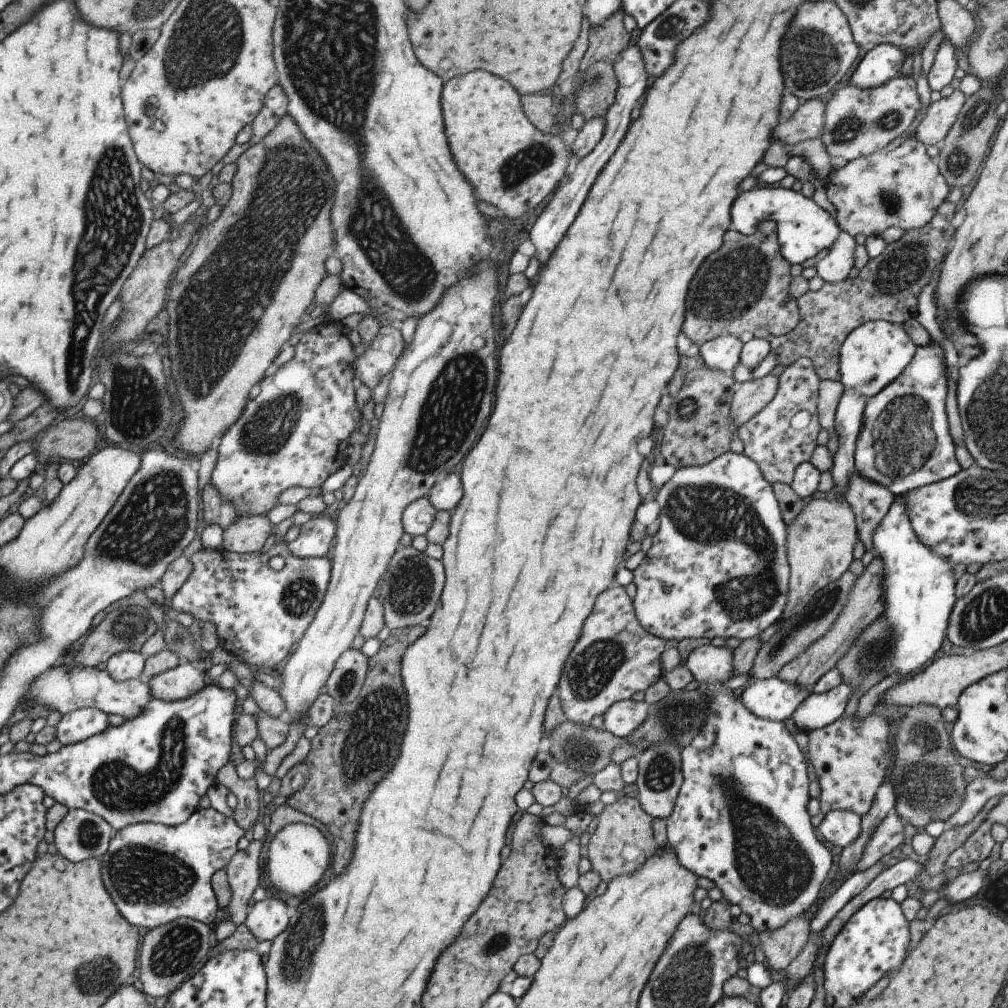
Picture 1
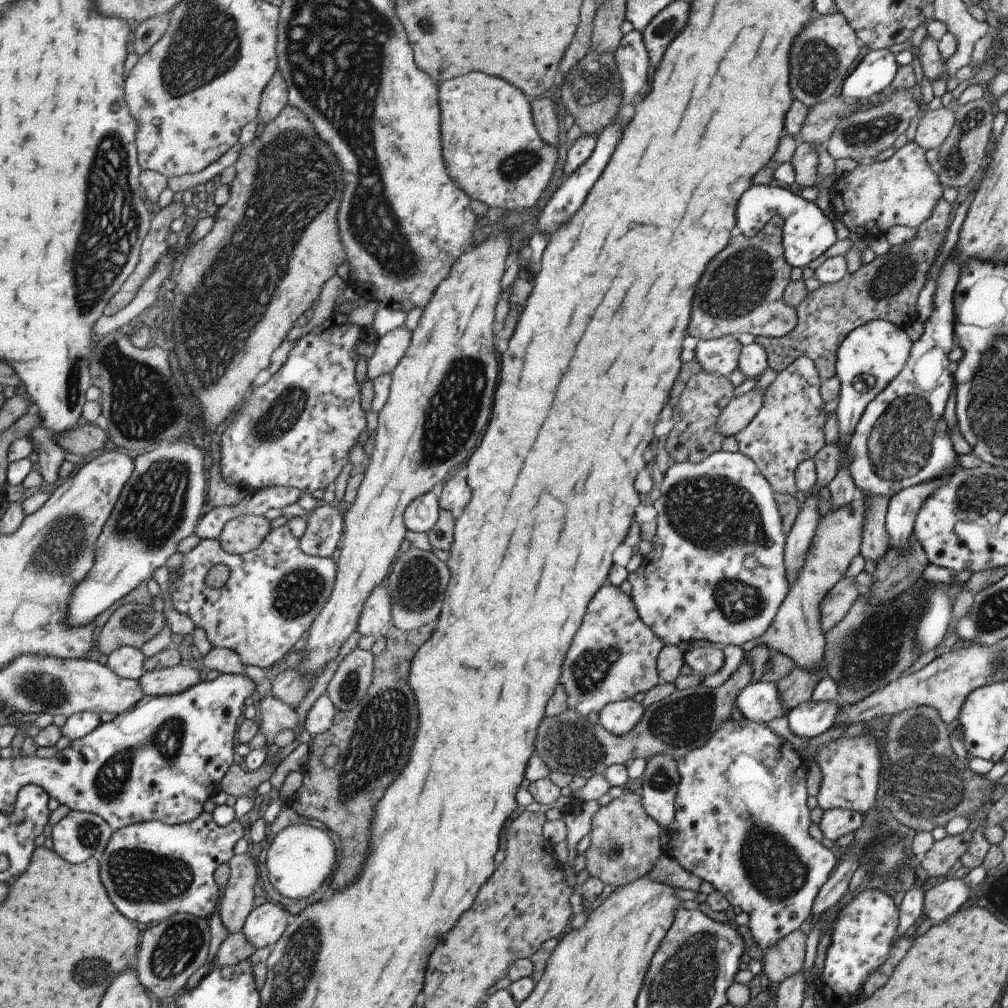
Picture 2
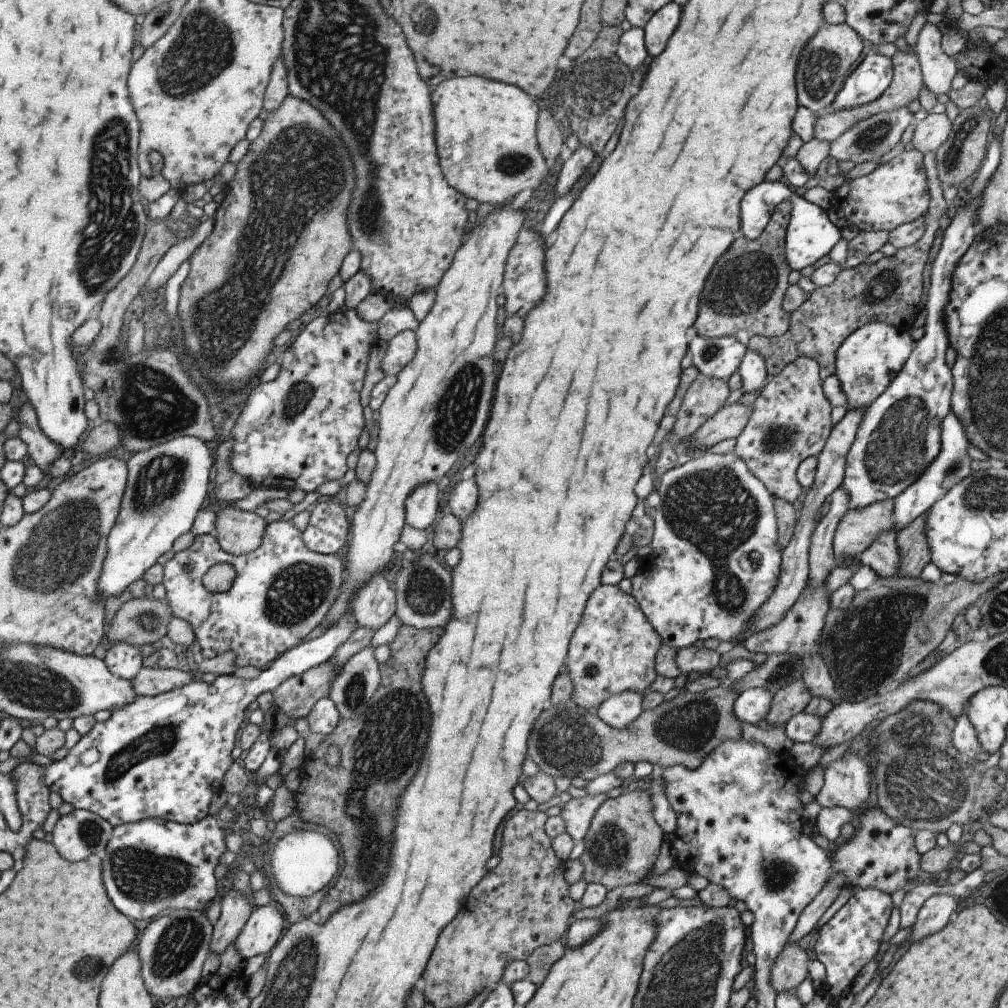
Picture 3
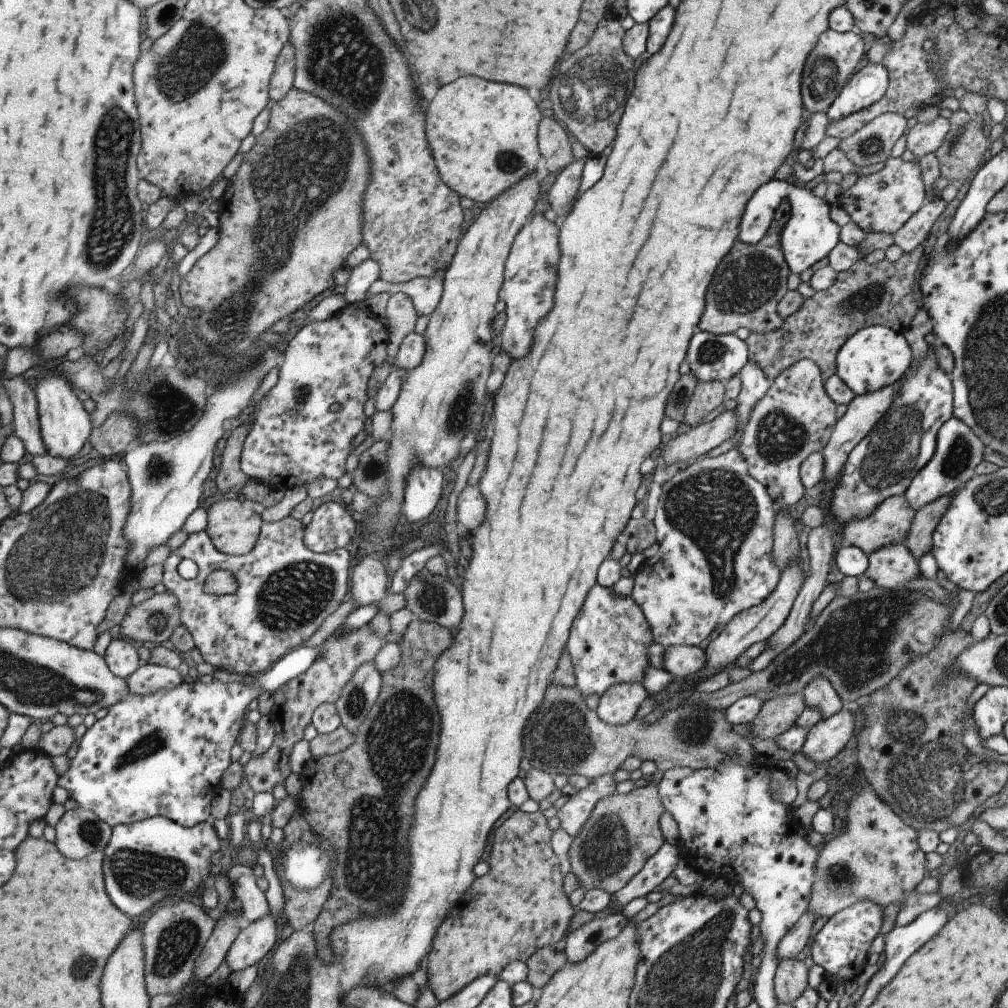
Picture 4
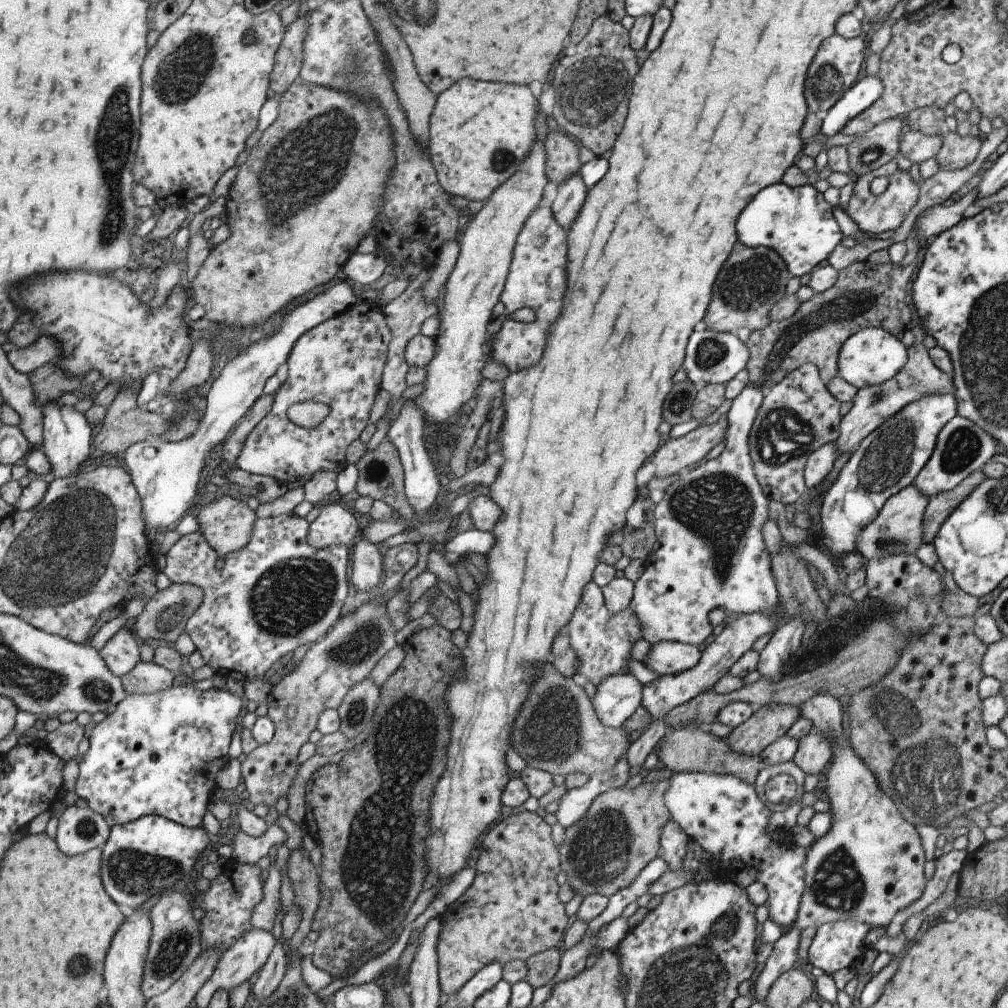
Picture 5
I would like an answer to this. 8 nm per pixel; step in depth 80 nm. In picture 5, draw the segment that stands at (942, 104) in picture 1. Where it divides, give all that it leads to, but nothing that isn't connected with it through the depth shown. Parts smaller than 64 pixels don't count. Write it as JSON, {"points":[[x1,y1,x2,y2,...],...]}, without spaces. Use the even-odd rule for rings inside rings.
{"points":[[908,130,900,138,899,154,910,163,915,162,915,164,919,165,919,162,935,157,935,154,941,148,942,135,943,132,939,132,939,134,923,134,923,132,917,130]]}

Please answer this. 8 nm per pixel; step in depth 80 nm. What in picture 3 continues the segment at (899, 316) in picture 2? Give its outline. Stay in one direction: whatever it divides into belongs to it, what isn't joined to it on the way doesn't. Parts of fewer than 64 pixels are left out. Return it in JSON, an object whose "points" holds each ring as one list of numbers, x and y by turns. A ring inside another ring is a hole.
{"points":[[928,151,923,155,923,167,927,174,927,188,929,188,929,206,923,216,923,235,915,244,904,248,897,248,891,256,883,256,874,264,859,264,853,269,841,269,834,282,828,286,815,288,806,300,791,312,789,328,785,334,775,337,751,335,746,350,753,350,765,360,766,375,775,377,789,362,798,357,806,357,818,365,818,376,823,380,834,375,834,361,837,348,841,342,869,322,881,322,883,308,885,318,883,323,891,324,895,328,911,328,914,318,901,318,899,314,907,314,909,306,918,306,921,300,921,278,923,266,929,256,938,220,946,210,946,201,943,199,944,185,936,174,935,151]]}

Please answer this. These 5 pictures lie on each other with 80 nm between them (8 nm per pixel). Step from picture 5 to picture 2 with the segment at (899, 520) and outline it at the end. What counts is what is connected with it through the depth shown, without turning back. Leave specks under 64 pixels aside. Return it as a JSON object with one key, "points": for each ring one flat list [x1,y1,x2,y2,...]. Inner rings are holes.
{"points":[[860,496,841,506,839,510,828,508,819,516,815,534,809,542,809,550,805,554,805,562,801,566,801,572,797,574,797,580,788,585,785,599,765,634,761,634,757,640,750,640,739,646,743,653,763,644,768,650,786,655,802,670,813,672,821,666,821,660,824,659,824,636,819,622,819,604,825,598,825,594,842,578,851,560,858,555,863,530,863,512,865,500]]}

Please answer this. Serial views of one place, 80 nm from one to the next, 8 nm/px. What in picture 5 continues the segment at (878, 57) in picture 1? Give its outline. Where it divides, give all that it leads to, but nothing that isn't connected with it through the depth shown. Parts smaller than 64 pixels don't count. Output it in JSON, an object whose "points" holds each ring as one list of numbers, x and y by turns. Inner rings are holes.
{"points":[[878,74,865,75,851,84,845,94,822,115,819,131,822,135,835,136,851,118,866,110,883,92]]}

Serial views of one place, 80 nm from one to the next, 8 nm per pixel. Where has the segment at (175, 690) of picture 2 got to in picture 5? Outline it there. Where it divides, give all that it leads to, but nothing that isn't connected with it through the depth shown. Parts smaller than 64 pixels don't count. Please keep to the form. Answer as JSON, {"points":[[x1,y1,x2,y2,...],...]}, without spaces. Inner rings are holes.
{"points":[[137,662,131,672,120,678,126,695,147,695,172,687,175,674,154,663]]}

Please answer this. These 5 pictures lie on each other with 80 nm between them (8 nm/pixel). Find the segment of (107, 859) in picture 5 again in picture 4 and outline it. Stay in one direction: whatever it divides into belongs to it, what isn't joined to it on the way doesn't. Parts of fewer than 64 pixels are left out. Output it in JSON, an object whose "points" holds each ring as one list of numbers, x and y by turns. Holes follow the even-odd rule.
{"points":[[153,816,130,824,113,826,112,839,102,851,102,876,105,893,109,901,119,912,137,917,150,912,153,904,167,898,177,896,179,900,185,898,186,892,197,892,198,887,205,886,205,880,211,875,210,856,220,848,211,820,183,827,167,818]]}

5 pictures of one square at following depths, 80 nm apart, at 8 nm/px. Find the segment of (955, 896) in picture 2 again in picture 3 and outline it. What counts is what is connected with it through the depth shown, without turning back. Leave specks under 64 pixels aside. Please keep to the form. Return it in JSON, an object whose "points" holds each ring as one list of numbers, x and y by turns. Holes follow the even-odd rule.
{"points":[[948,895,931,896,919,910,911,926,910,944,921,942,925,936,942,930,953,915,960,899]]}

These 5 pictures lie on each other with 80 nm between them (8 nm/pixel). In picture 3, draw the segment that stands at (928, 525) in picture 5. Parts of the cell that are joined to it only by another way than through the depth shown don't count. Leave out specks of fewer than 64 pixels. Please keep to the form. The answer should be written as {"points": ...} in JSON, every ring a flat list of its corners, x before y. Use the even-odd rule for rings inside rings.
{"points":[[922,513,895,532,901,560,900,570,896,573,899,577,919,577,924,566,930,562,924,534,926,517,927,513]]}

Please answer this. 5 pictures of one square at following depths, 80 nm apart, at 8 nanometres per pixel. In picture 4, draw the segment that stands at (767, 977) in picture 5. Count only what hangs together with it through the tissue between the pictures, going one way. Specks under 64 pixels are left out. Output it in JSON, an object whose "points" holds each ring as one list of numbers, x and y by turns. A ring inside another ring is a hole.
{"points":[[811,912,801,914,797,918,797,922,793,927,781,938,777,948,775,948,775,956,777,960,785,960,785,958,796,958,801,956,801,950,810,941,811,924,815,922,815,916]]}

